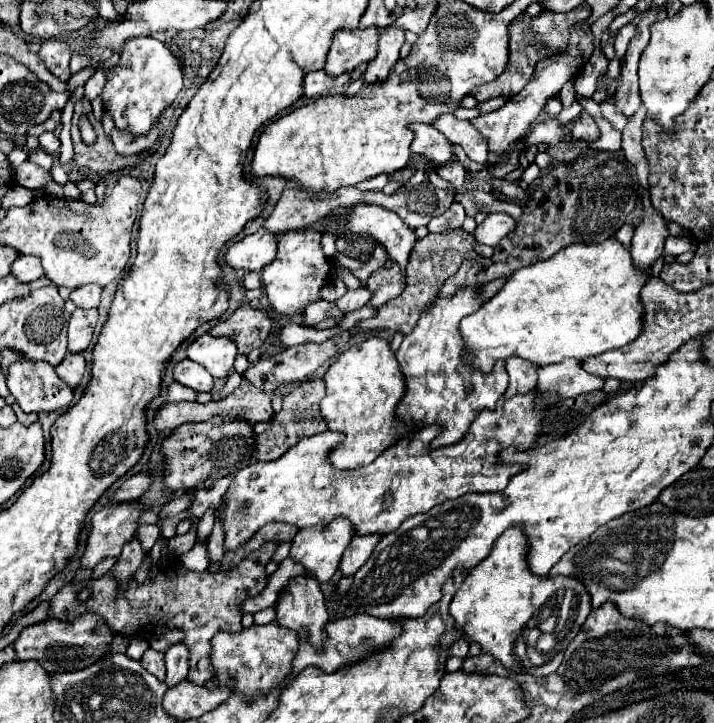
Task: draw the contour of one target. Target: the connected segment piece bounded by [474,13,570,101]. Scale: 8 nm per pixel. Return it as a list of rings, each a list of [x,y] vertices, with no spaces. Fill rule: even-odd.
[[[524,13],[524,15],[516,17],[512,21],[512,27],[510,27],[510,61],[508,61],[508,67],[504,69],[504,73],[494,83],[476,87],[474,97],[478,101],[488,101],[488,99],[500,97],[500,95],[504,95],[504,97],[516,95],[532,79],[534,67],[540,59],[556,55],[558,51],[564,51],[564,47],[568,45],[568,35],[570,35],[568,29],[570,29],[570,23],[568,23],[568,15],[564,15],[564,13],[552,13],[552,15],[542,13],[536,17],[528,17]],[[548,21],[552,21],[552,25]]]

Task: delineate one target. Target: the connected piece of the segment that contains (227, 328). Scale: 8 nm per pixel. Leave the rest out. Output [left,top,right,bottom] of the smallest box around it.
[210,305,274,355]

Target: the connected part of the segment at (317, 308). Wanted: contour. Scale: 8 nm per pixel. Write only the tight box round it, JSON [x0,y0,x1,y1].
[302,299,344,325]

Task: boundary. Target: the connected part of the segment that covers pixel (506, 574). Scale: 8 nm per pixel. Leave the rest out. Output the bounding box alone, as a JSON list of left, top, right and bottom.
[450,527,586,675]

